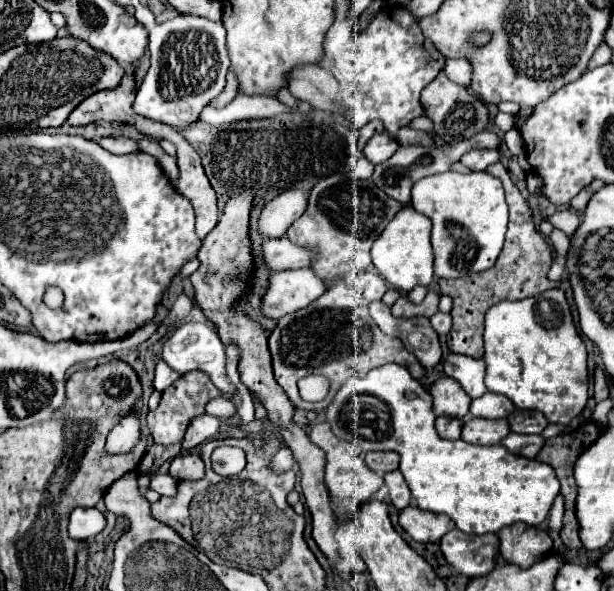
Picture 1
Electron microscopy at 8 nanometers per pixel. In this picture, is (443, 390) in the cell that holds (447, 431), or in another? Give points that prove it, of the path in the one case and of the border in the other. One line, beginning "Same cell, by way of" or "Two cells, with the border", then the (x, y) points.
Two cells, with the border (436, 417), (454, 417), (462, 420)

